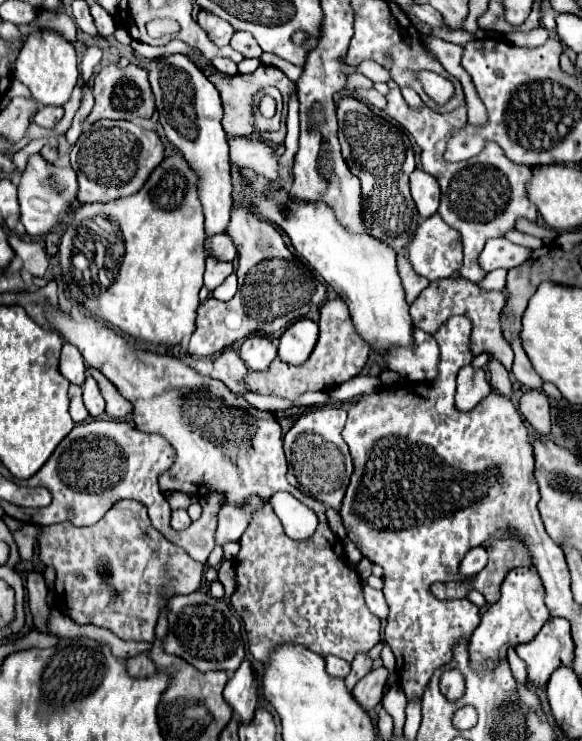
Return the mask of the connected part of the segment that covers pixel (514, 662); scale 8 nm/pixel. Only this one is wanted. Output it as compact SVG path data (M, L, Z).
M510 648L508 652L508 664L510 664L510 670L512 670L512 676L518 684L526 684L526 666L524 662L516 656L516 652Z

